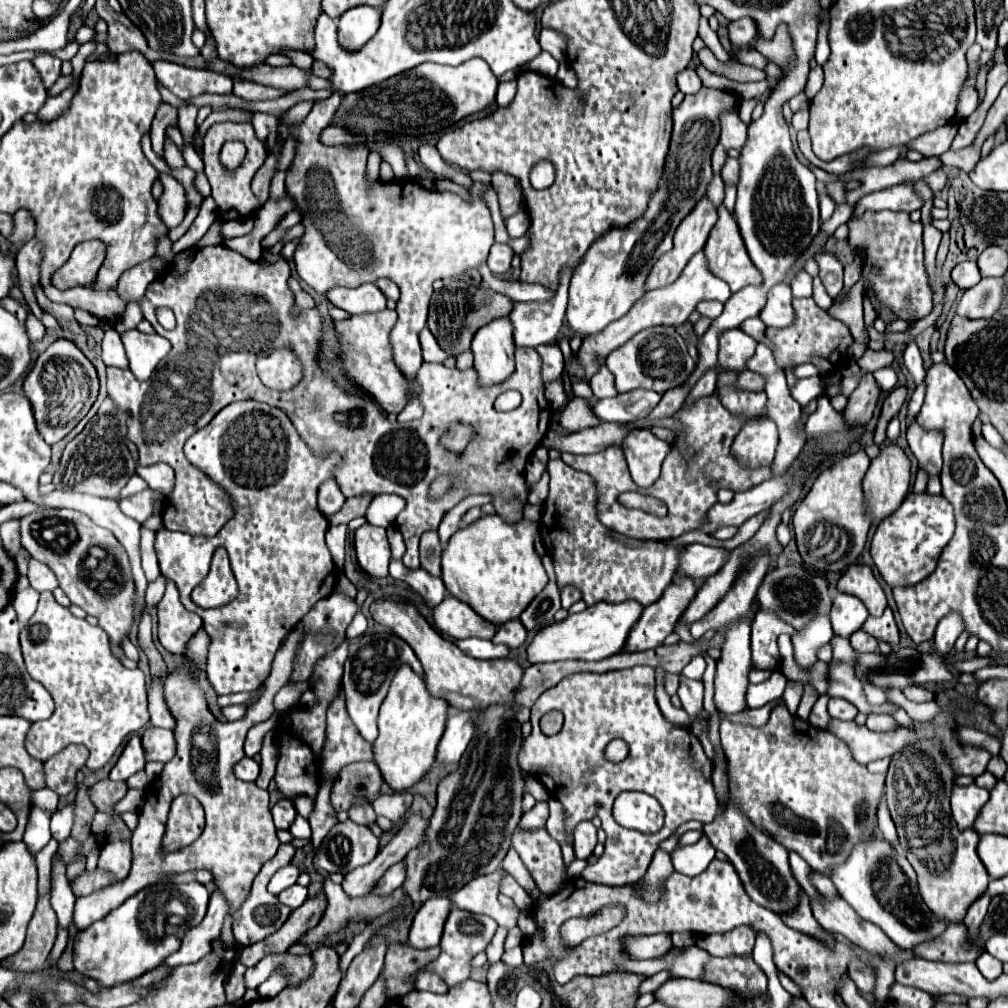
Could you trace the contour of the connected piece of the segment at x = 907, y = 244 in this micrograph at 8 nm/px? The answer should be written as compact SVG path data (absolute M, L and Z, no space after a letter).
M867 211L861 217L849 219L849 243L853 251L865 253L863 279L871 285L875 301L887 305L897 317L909 319L929 315L931 287L923 265L923 225L913 223L909 213Z

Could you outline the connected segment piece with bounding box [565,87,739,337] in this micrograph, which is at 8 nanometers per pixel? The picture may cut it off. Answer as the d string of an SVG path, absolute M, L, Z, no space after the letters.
M703 87L695 95L687 95L683 103L673 109L673 131L669 143L669 155L657 189L651 193L645 215L633 225L623 229L609 229L601 235L589 251L577 263L571 285L567 321L575 333L593 335L601 333L611 321L623 317L637 299L645 295L645 277L653 263L673 247L673 233L699 199L705 197L707 185L713 177L711 155L721 133L721 111L737 111L739 97L733 91Z

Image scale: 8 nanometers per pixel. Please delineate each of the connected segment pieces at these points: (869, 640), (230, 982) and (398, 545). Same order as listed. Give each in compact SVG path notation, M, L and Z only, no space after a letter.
M857 631L849 637L851 641L851 647L857 651L857 653L869 653L869 651L877 651L877 645L879 641L873 639L871 635L867 635L865 631Z
M231 975L229 979L227 979L227 983L225 983L225 993L227 993L227 1001L229 1003L233 1003L233 1001L237 1001L237 999L241 999L243 997L243 993L245 993L245 977L243 975Z
M387 527L387 539L389 539L389 545L391 545L393 559L401 559L403 553L405 553L405 543L403 543L401 533L395 527Z

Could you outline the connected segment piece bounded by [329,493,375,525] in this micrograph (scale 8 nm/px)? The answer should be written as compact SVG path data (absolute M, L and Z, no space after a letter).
M373 493L349 497L349 499L345 501L345 505L343 505L335 515L329 517L329 523L331 523L331 525L339 525L339 523L349 523L349 521L355 519L355 517L363 517L365 511L367 511L367 507L369 507L369 503L373 501L373 497L375 497Z

